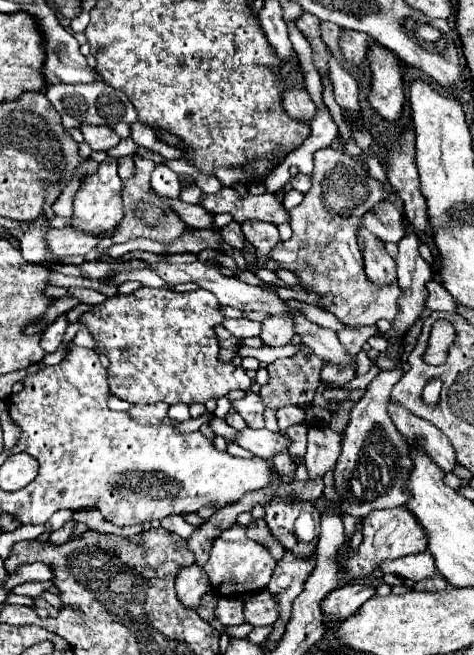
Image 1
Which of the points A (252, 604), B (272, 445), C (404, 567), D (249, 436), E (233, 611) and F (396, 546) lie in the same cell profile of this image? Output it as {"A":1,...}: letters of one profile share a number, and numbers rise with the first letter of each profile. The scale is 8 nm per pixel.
{"A":1,"B":2,"C":3,"D":2,"E":4,"F":5}

